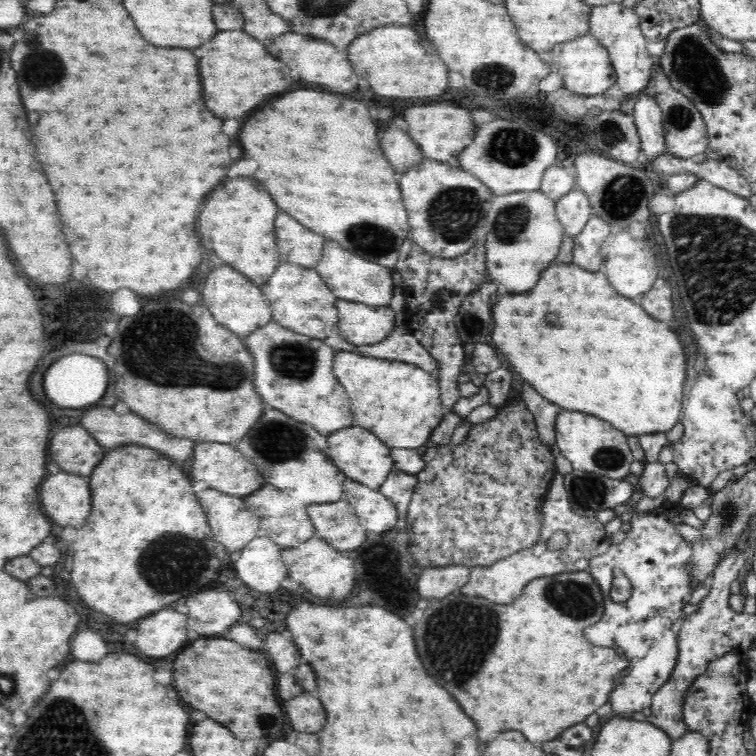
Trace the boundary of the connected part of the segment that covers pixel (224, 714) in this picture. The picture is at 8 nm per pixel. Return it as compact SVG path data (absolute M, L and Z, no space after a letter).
M226 638L194 640L174 660L174 686L184 702L224 724L228 730L240 736L240 740L248 740L248 736L268 736L270 740L278 740L284 736L284 716L280 716L280 704L274 696L274 676L264 654L242 648L240 644Z

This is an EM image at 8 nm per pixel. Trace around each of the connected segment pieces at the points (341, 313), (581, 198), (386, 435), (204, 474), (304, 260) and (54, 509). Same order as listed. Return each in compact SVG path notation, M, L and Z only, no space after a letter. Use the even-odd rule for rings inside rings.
M336 299L337 330L345 342L354 346L380 342L394 327L394 310Z
M572 187L565 195L555 200L556 216L563 226L564 233L572 237L577 235L592 215L592 208L586 193L578 187Z
M334 351L334 374L338 382L345 388L350 398L353 424L369 430L387 446L392 448L408 448L416 450L428 444L431 432L442 422L445 409L441 404L441 392L436 375L422 370L413 364L391 361L382 357L360 355L352 351Z
M198 441L194 446L191 461L190 474L194 479L202 480L210 489L216 489L230 496L244 498L264 484L264 478L256 469L256 465L229 444Z
M278 212L274 223L277 251L284 261L314 269L326 238L306 228L288 213Z
M58 472L40 484L40 502L50 520L60 526L80 527L88 516L88 478Z

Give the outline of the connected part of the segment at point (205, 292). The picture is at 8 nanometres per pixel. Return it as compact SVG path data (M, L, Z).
M224 263L208 272L199 292L202 292L202 302L210 309L214 318L228 330L243 338L254 329L273 320L269 303L259 287L234 267Z

